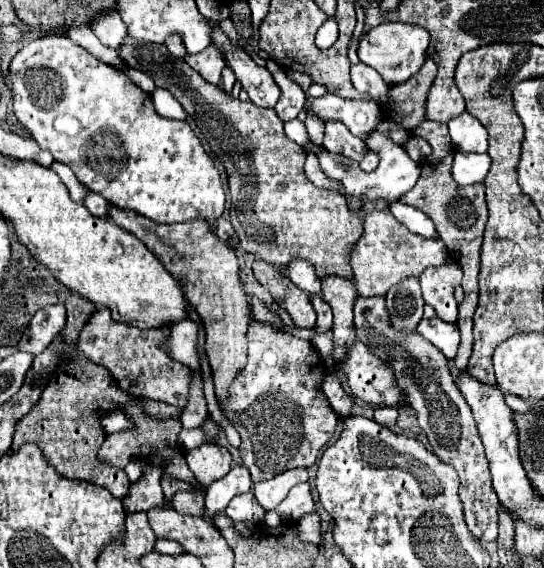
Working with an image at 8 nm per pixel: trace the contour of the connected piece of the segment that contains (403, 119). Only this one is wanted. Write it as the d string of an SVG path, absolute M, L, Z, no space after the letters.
M426 59L426 63L420 67L412 79L390 87L390 107L382 109L384 117L390 117L404 125L406 131L412 131L426 119L426 99L428 91L436 79L438 67L432 59Z

